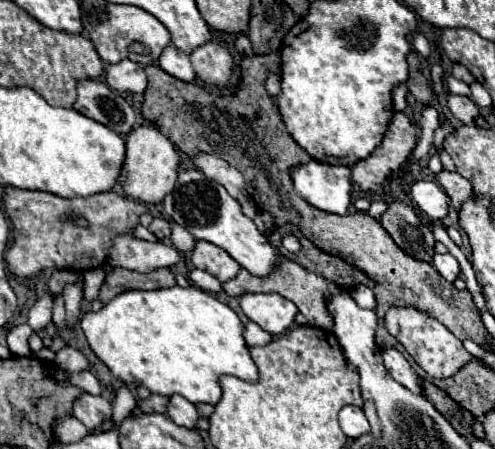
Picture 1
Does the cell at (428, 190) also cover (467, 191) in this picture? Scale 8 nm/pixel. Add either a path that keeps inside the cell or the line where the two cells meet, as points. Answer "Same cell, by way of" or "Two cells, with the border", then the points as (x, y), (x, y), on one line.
Two cells, with the border (437, 181), (443, 187), (443, 190), (445, 190), (447, 196), (449, 196), (451, 208)

